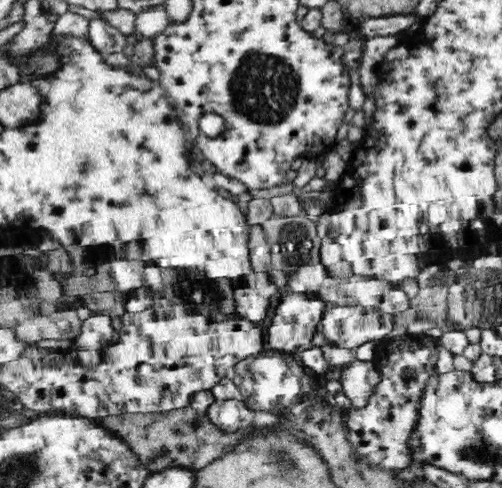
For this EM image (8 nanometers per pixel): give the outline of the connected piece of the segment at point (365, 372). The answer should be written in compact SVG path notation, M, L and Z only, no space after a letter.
M356 358L344 367L338 380L342 391L351 400L353 407L363 406L371 394L372 386L379 382L379 374L375 371L374 364L367 360Z

